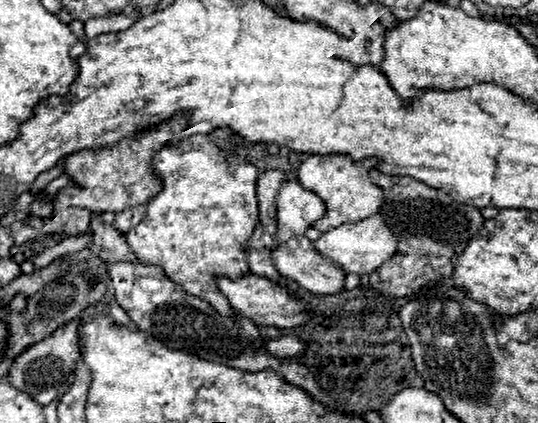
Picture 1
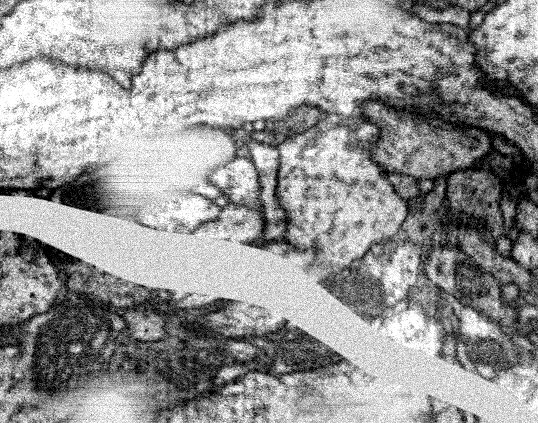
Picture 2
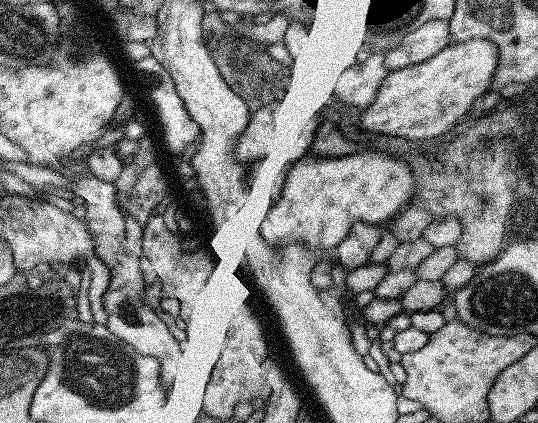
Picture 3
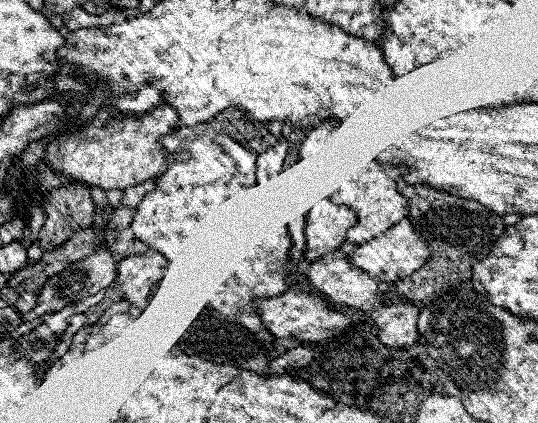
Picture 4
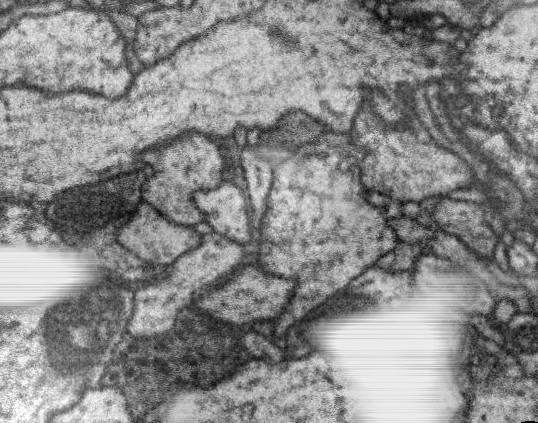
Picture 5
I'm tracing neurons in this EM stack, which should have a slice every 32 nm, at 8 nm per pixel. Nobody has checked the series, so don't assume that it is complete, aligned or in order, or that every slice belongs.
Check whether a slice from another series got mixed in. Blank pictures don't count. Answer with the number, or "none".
3

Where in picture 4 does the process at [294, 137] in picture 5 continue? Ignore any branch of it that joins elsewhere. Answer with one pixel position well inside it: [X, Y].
[236, 126]

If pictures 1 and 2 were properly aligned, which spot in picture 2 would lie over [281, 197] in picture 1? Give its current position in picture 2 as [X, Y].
[255, 168]

